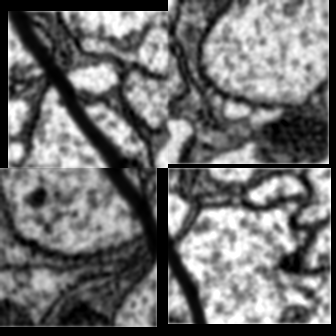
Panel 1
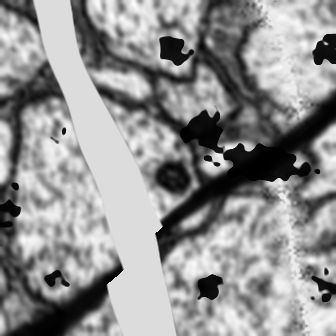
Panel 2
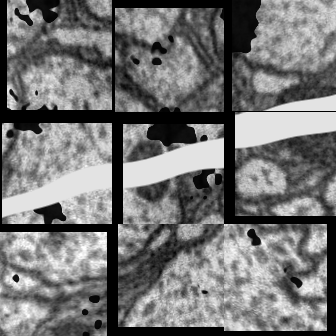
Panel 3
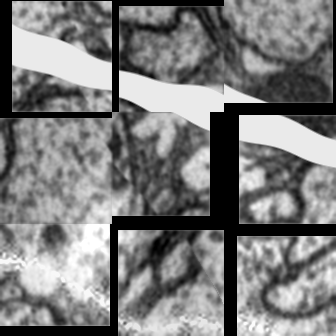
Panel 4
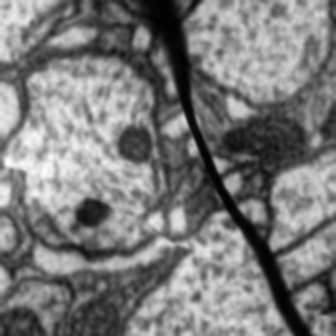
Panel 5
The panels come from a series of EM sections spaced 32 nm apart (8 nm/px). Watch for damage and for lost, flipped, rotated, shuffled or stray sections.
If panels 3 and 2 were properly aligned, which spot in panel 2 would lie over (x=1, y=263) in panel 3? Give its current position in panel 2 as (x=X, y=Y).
(x=26, y=291)

